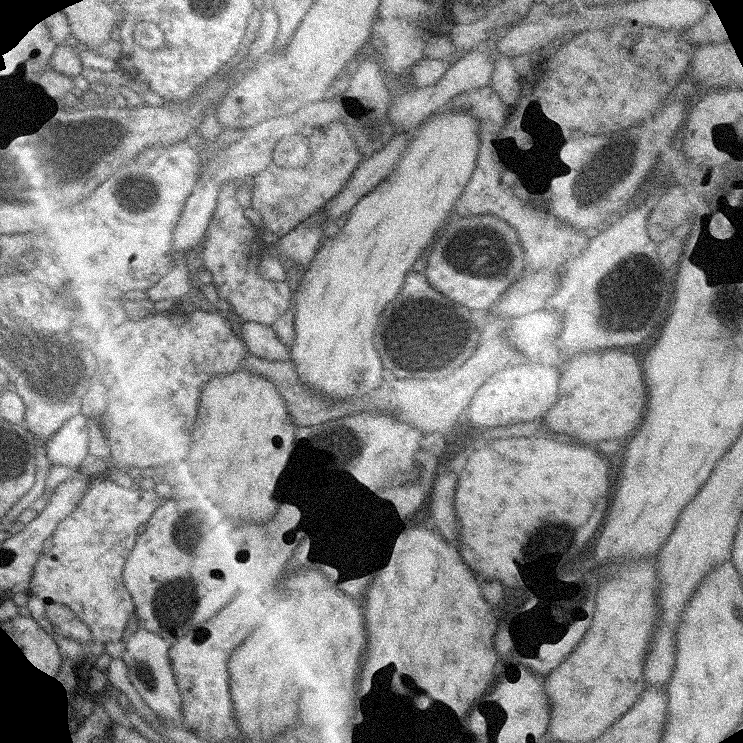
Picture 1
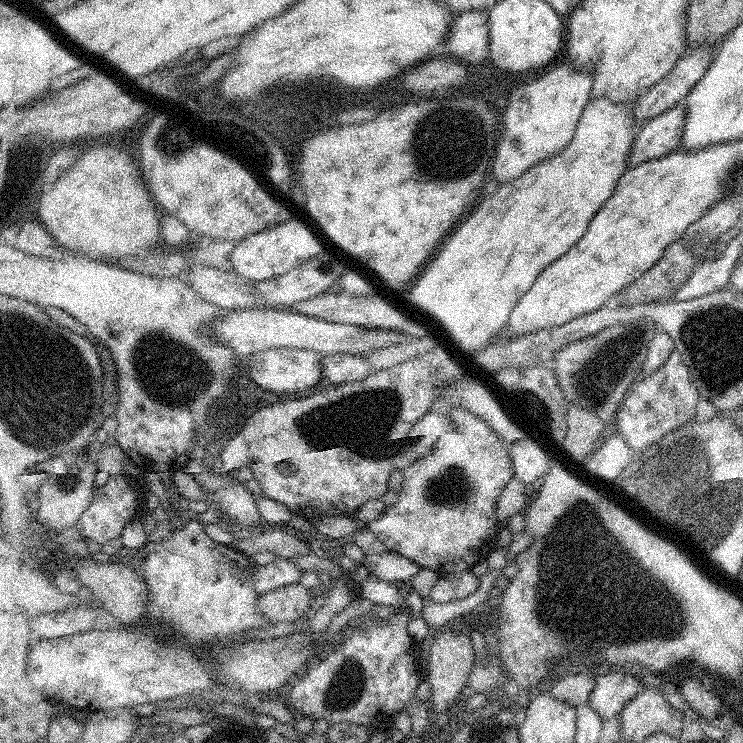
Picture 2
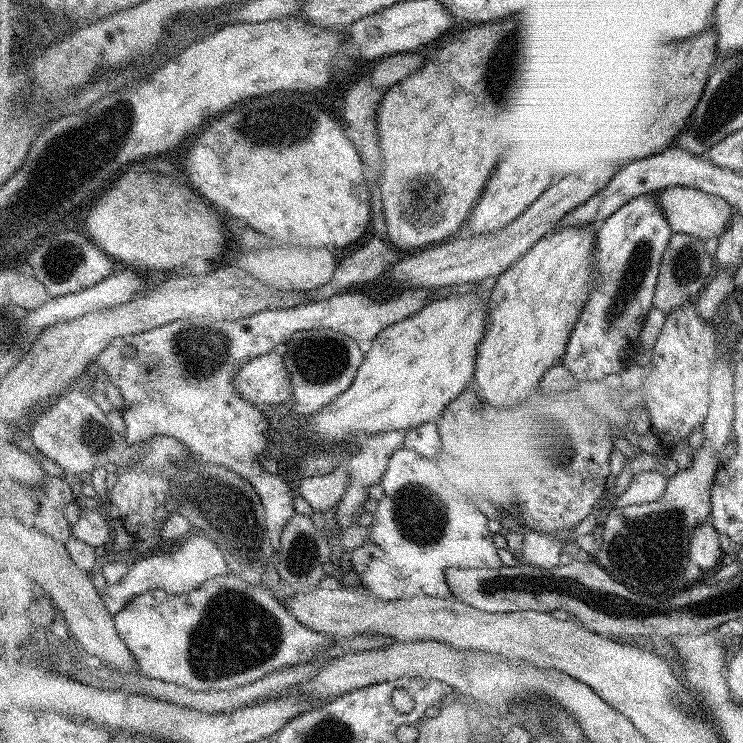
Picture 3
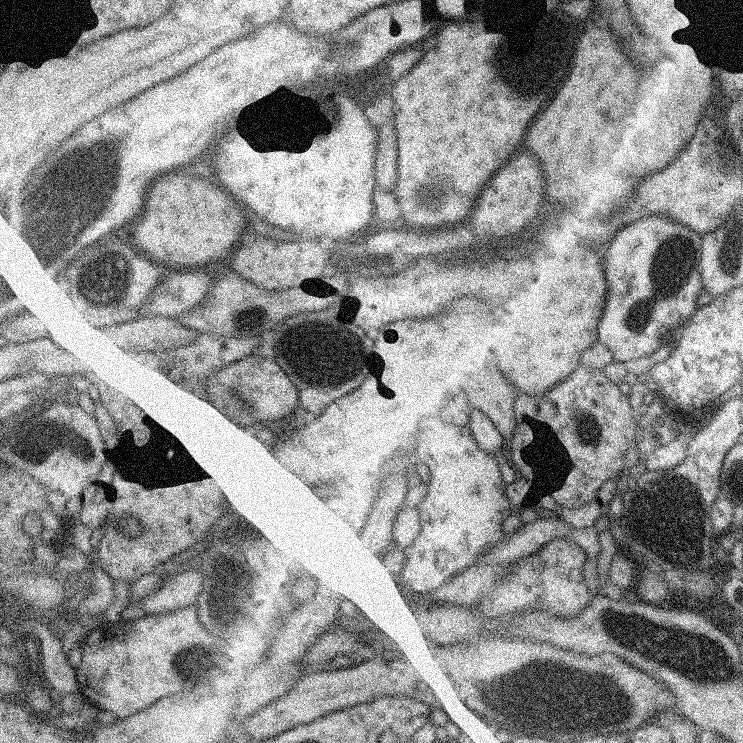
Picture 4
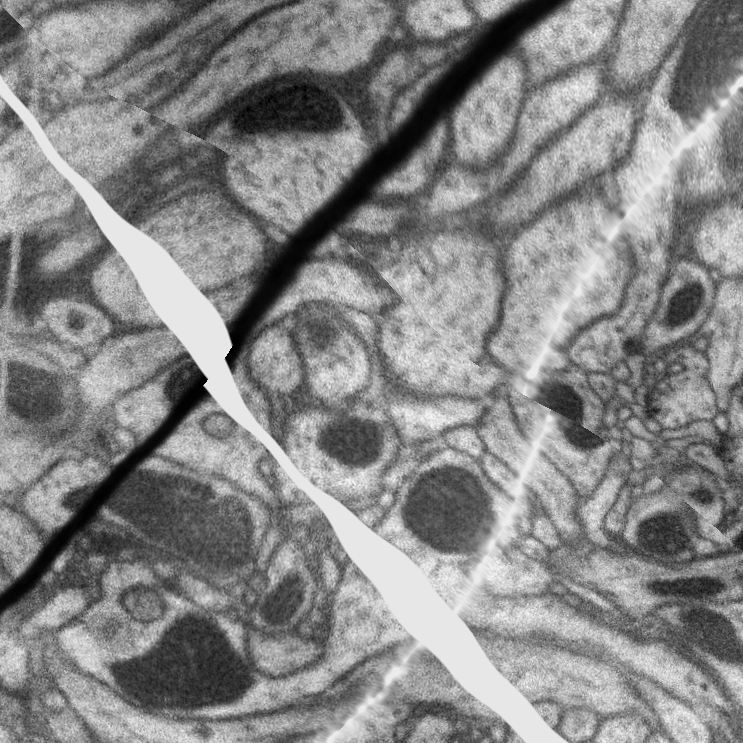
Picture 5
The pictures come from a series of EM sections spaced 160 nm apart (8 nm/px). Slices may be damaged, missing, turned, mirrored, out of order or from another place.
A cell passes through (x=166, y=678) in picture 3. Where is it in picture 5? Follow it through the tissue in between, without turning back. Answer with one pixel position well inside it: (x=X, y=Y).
(x=195, y=668)

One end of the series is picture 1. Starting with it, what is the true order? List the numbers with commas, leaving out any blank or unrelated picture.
1, 4, 3, 5, 2

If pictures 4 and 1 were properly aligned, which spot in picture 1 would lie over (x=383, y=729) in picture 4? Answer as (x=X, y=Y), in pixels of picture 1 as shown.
(x=173, y=65)

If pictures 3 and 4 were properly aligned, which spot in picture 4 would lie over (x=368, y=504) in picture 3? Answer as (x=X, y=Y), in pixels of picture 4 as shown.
(x=407, y=481)

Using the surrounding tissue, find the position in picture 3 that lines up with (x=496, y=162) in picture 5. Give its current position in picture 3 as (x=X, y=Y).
(x=526, y=195)

